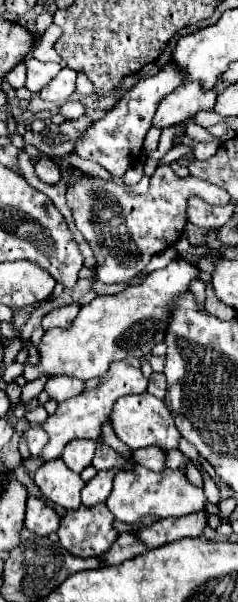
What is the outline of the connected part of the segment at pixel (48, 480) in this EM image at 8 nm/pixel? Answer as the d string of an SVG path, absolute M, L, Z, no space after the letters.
M62 458L42 464L36 470L34 480L48 502L66 510L76 510L80 506L80 490L84 488L84 480L80 474L74 474Z

